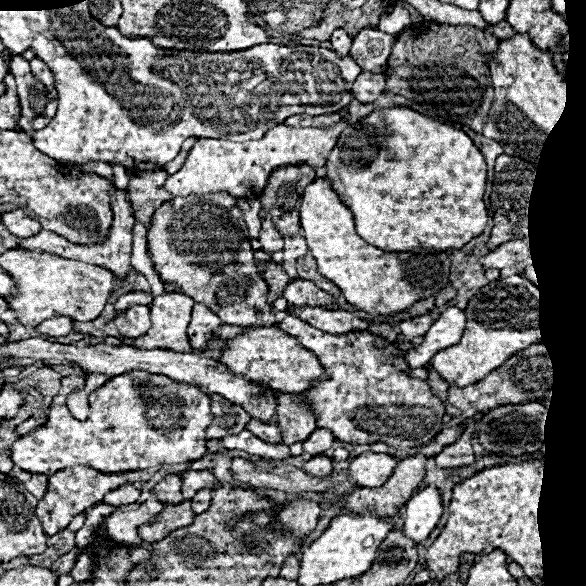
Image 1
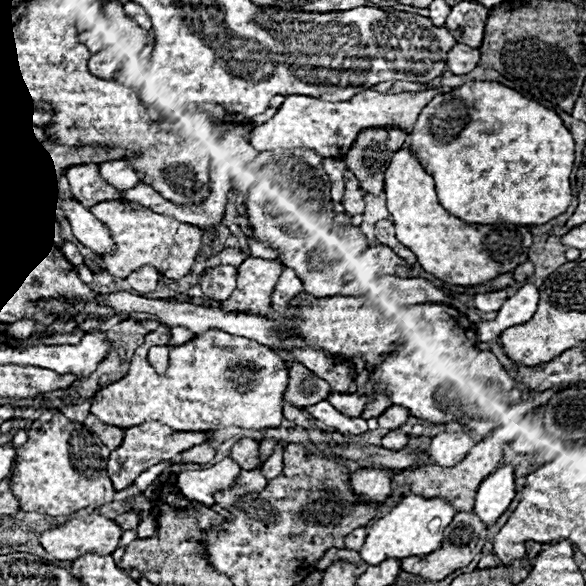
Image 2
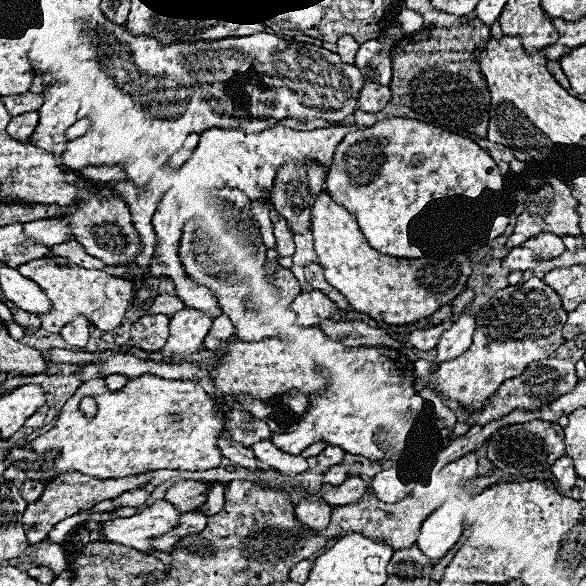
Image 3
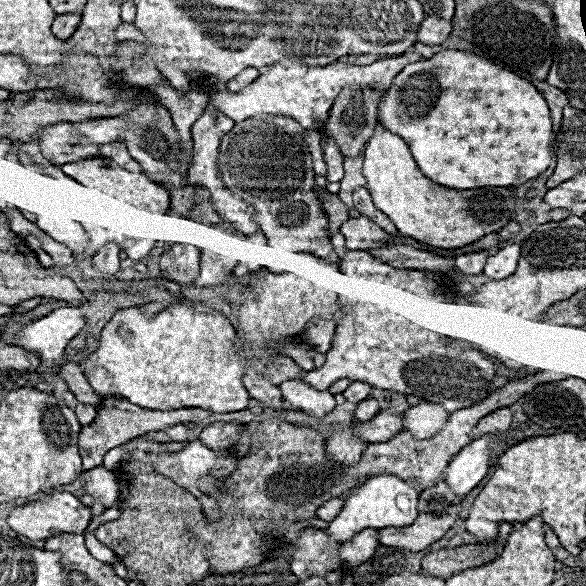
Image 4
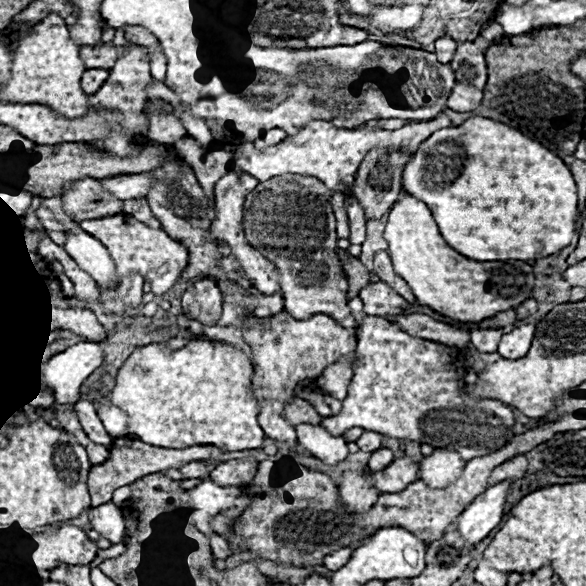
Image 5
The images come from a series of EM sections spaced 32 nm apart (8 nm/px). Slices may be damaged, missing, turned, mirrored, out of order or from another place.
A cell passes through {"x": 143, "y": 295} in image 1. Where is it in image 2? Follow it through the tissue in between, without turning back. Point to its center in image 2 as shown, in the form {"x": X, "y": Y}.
{"x": 234, "y": 258}

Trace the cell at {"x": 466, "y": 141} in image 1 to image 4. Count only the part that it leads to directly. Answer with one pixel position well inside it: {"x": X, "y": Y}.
{"x": 472, "y": 125}

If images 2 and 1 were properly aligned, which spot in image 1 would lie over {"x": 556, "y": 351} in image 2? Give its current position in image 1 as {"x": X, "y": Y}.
{"x": 486, "y": 372}

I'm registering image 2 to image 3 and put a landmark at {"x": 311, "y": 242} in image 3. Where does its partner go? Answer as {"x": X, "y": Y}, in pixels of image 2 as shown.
{"x": 385, "y": 200}

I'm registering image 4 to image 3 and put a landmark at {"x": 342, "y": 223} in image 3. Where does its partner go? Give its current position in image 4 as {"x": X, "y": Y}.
{"x": 395, "y": 150}

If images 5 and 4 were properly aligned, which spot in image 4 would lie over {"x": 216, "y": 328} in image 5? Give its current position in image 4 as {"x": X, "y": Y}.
{"x": 195, "y": 289}

